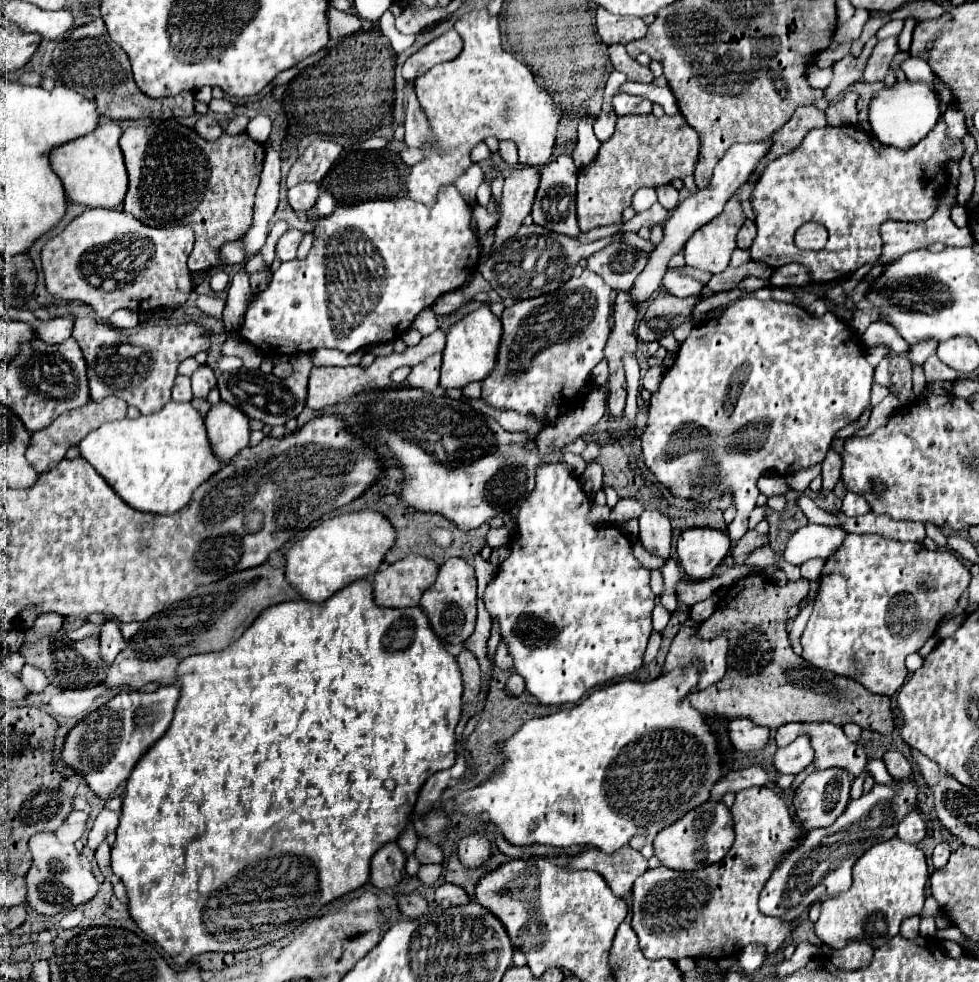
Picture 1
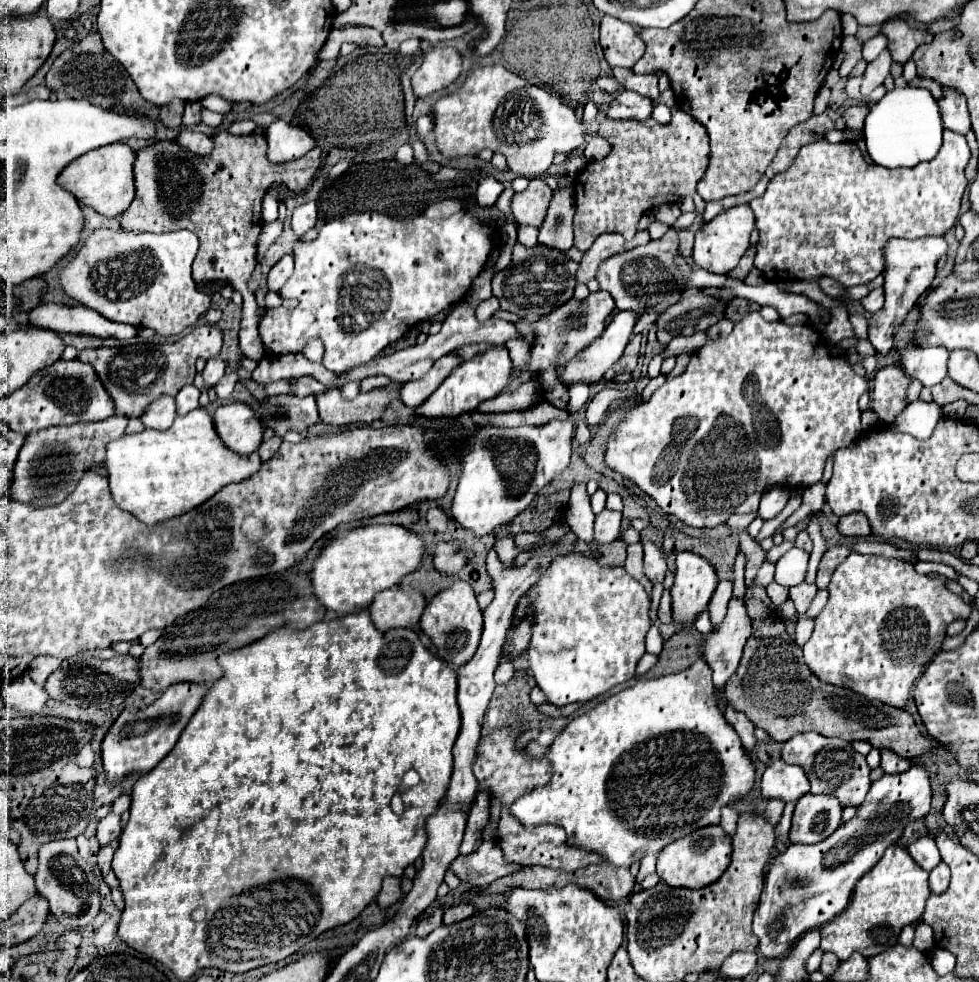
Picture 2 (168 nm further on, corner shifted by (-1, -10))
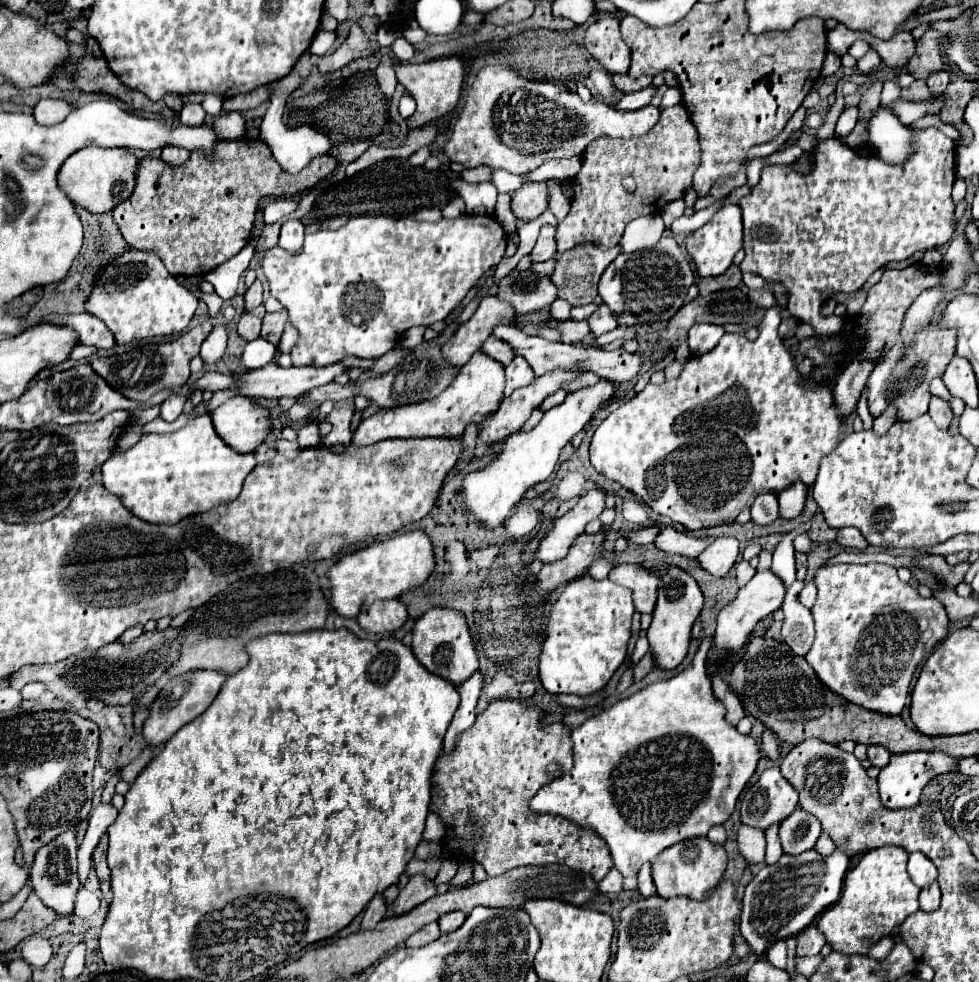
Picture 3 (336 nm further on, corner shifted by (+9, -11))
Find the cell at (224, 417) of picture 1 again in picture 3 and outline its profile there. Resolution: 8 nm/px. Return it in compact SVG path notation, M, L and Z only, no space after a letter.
M234 396L212 412L218 436L236 452L254 452L270 434L272 420L268 406L252 398Z

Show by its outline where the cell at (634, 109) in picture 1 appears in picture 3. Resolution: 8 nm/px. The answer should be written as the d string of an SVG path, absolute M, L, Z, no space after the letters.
M648 86L644 90L638 90L638 92L632 92L632 94L624 94L622 100L616 104L616 108L620 108L620 110L640 110L640 108L650 104L654 94L656 94L654 86Z

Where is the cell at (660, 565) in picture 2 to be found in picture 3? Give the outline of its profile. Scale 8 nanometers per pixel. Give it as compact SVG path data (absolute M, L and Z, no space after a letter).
M620 564L616 568L612 568L608 580L626 586L632 590L632 598L634 598L634 608L644 614L652 614L654 606L656 606L656 596L658 596L658 578L654 574L650 574L648 570L644 570L642 566L632 566L632 564Z

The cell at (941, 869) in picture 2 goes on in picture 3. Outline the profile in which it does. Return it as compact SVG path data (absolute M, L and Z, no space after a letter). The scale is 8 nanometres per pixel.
M932 884L920 892L920 910L932 912L940 906L940 888L938 884Z

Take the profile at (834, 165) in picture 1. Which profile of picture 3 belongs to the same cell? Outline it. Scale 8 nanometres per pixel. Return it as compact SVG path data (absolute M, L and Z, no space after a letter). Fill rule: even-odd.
M936 128L918 130L914 138L916 138L916 150L902 164L886 164L882 158L878 158L876 154L870 154L864 148L852 150L848 144L844 144L844 142L840 142L836 138L830 138L830 140L824 140L824 142L820 142L816 146L816 150L814 150L814 168L808 174L798 174L794 166L768 166L762 172L760 184L754 186L752 192L740 200L742 218L744 218L744 252L746 252L746 256L744 256L742 264L740 264L740 270L762 276L764 280L780 282L788 292L788 306L786 308L800 322L812 324L816 332L838 332L842 328L844 320L834 314L827 317L821 314L822 305L834 292L856 292L856 290L860 290L864 286L864 282L870 278L870 274L876 268L880 268L880 266L884 266L884 264L888 264L892 260L906 260L918 250L930 250L930 248L948 244L954 238L954 230L956 230L956 226L954 226L954 202L950 198L950 192L952 192L952 184L956 180L956 158L954 158L956 156L956 144L954 144L954 140L946 138ZM806 218L816 218L816 222L820 222L820 230L816 228L816 232L804 232L802 230L802 220L806 220Z

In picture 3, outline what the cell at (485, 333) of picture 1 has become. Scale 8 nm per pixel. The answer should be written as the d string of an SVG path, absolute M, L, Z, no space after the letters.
M476 350L468 364L460 370L460 376L440 396L424 400L420 404L406 404L366 418L352 436L352 446L370 446L382 440L406 440L406 438L462 438L468 424L482 424L494 414L504 398L504 368L500 362Z

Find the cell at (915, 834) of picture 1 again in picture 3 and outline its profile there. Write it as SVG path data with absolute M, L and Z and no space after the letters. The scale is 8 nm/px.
M912 852L912 854L910 854L908 872L910 872L912 882L914 882L918 888L926 888L926 886L930 886L932 882L936 882L936 878L938 878L936 866L932 864L932 860L924 858L922 852Z

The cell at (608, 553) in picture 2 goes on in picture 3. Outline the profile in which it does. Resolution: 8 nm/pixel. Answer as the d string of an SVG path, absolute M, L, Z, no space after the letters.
M596 556L596 560L592 562L588 574L590 574L592 578L596 578L596 580L602 580L602 578L606 578L606 576L610 574L610 570L612 570L612 566L610 566L606 560L602 560L600 556Z

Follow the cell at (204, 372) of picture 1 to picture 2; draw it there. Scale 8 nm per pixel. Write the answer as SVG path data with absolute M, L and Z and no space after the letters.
M222 355L208 359L208 363L206 363L204 371L202 371L204 385L206 387L214 387L224 377L224 369L226 369L226 363L224 363L224 357Z

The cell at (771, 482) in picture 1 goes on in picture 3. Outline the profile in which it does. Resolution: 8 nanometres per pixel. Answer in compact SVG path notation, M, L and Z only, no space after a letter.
M760 494L752 504L752 522L770 524L778 518L778 496L776 494Z

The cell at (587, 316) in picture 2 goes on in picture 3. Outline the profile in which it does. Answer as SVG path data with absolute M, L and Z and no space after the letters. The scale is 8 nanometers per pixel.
M602 304L586 322L590 324L592 332L610 332L610 330L618 328L618 320L616 320L614 312L606 308L606 304Z

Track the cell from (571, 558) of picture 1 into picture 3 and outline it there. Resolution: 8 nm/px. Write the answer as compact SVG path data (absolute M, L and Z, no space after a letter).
M580 576L572 580L552 608L540 656L540 680L550 694L588 696L602 690L620 668L630 640L634 606L628 588L610 580Z

